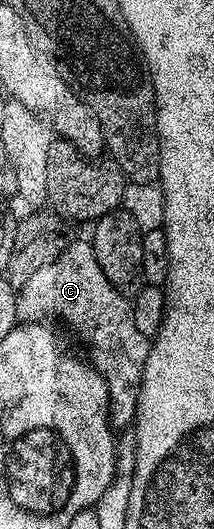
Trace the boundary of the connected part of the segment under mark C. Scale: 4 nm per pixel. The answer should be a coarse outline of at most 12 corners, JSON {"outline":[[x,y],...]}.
{"outline":[[70,241],[16,295],[21,322],[66,322],[107,384],[109,425],[137,421],[151,339]]}

